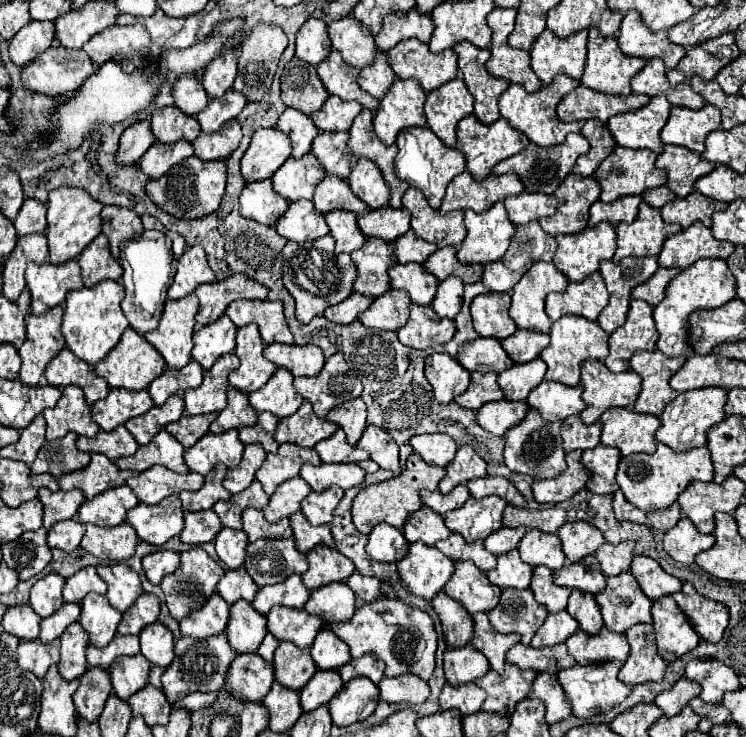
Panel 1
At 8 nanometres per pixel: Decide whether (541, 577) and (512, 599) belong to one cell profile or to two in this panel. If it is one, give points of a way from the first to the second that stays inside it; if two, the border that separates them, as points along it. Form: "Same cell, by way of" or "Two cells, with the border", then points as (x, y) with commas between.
Two cells, with the border (530, 587), (532, 589), (532, 592), (534, 592), (535, 599), (541, 605), (544, 605), (545, 609), (548, 610), (549, 613)

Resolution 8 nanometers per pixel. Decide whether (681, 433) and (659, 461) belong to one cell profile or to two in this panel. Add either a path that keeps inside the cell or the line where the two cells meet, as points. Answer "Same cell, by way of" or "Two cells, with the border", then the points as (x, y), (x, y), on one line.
Two cells, with the border (657, 443), (666, 444), (666, 446), (669, 446), (672, 450), (678, 452), (683, 452), (686, 450), (691, 450), (692, 448), (697, 448), (706, 445)

